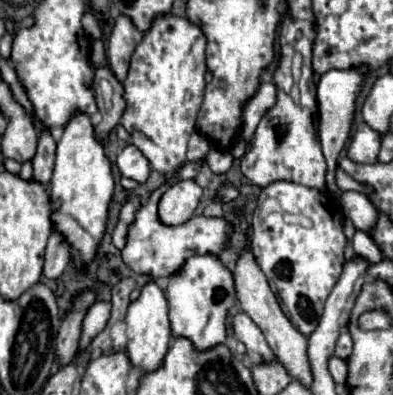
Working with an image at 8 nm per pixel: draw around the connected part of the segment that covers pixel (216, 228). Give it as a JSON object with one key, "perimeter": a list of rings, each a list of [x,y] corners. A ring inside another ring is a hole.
{"perimeter":[[[167,184],[153,190],[147,204],[135,212],[135,220],[129,224],[129,230],[127,230],[127,244],[121,250],[123,262],[133,272],[145,274],[149,278],[161,278],[161,276],[167,278],[175,274],[183,266],[183,262],[195,254],[219,256],[219,252],[225,248],[227,238],[231,234],[231,228],[223,218],[207,218],[207,216],[191,216],[183,226],[163,226],[163,222],[159,222],[157,206],[165,190],[167,190]]]}

